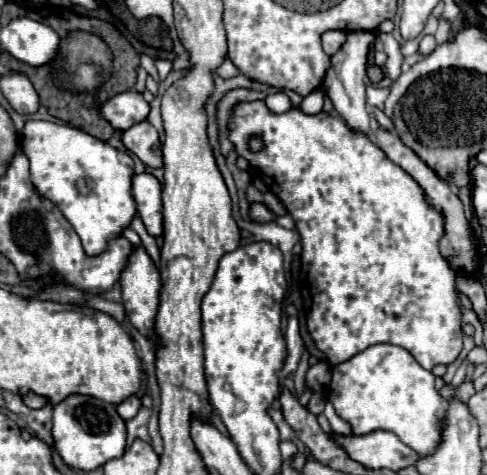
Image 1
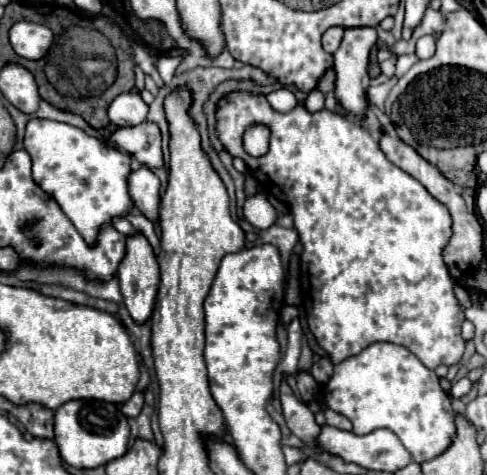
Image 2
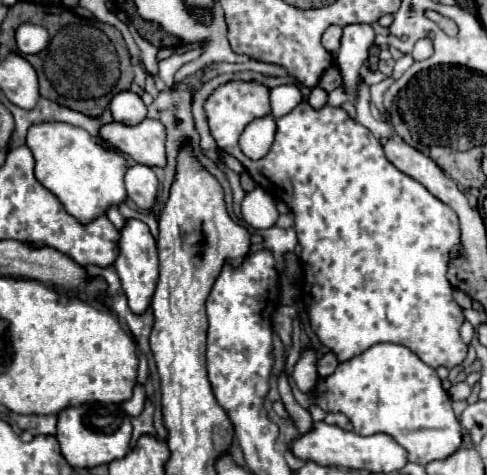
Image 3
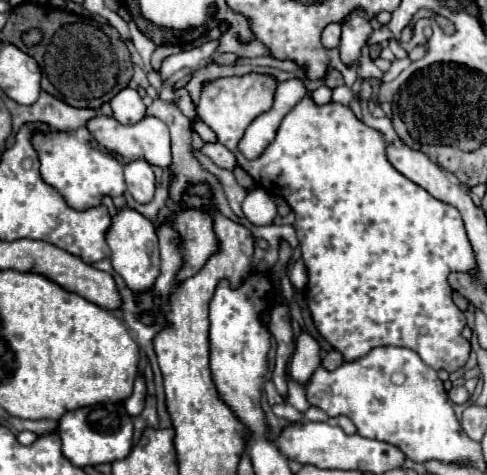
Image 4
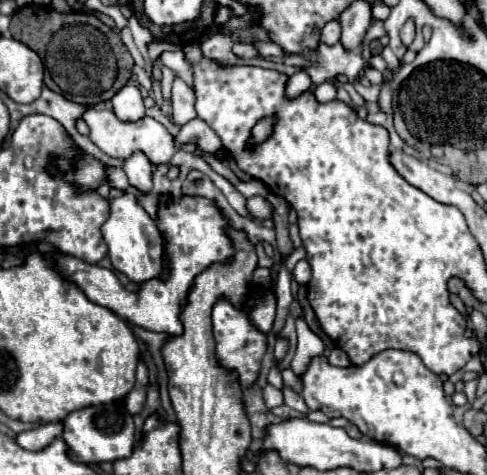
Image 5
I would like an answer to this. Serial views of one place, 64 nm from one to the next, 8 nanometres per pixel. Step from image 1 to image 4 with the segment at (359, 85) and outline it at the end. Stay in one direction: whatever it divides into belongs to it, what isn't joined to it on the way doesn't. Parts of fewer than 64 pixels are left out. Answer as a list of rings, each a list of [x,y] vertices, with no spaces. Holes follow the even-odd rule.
[[[354,12],[344,24],[342,24],[342,38],[340,38],[340,58],[346,66],[352,66],[360,60],[362,48],[368,42],[372,34],[372,26],[366,20],[362,12]]]

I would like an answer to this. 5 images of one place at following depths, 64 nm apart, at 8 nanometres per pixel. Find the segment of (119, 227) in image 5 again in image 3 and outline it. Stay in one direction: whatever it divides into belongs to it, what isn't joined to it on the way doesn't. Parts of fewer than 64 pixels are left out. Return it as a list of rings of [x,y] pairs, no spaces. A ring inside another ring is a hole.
[[[126,220],[126,226],[120,230],[120,254],[114,262],[114,268],[120,276],[122,290],[128,298],[128,306],[134,314],[144,314],[152,302],[152,294],[158,282],[158,252],[156,242],[148,226],[140,220]]]

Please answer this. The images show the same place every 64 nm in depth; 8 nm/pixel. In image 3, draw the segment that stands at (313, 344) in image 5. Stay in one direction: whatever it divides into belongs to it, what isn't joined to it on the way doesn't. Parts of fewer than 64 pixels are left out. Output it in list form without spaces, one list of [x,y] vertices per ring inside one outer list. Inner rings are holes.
[[[312,348],[304,350],[300,360],[294,366],[292,378],[296,382],[296,386],[304,392],[304,394],[312,394],[316,382],[318,382],[318,374],[316,374],[316,354]]]

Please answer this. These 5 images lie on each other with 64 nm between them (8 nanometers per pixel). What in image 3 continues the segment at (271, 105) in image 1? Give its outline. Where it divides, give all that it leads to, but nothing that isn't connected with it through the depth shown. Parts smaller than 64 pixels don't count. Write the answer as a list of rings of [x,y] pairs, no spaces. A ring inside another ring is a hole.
[[[286,84],[286,86],[278,86],[278,88],[270,90],[272,114],[276,114],[276,118],[288,114],[300,102],[302,102],[302,94],[294,84]]]

